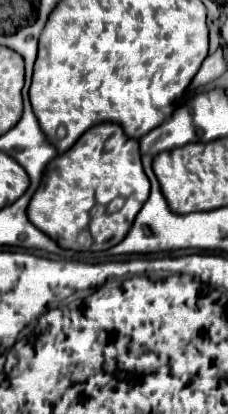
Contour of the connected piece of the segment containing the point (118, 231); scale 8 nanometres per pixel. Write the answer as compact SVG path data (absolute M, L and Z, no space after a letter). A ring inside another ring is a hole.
M120 124L92 126L66 154L50 162L52 166L30 200L30 222L66 250L102 252L122 242L150 194L138 144L124 134Z

